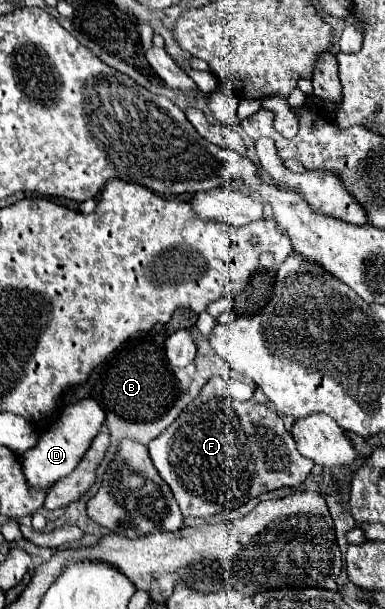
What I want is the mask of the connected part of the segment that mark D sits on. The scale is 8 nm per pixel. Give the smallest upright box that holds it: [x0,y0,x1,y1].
[22,398,104,492]

